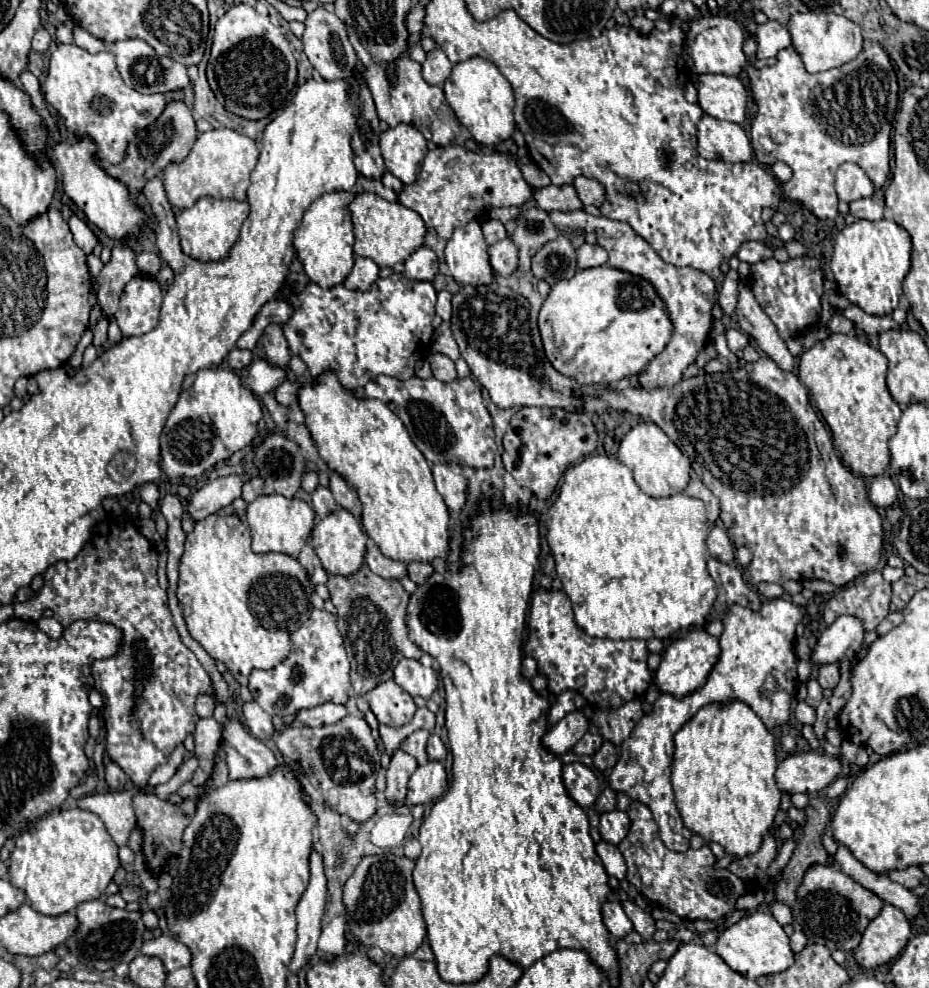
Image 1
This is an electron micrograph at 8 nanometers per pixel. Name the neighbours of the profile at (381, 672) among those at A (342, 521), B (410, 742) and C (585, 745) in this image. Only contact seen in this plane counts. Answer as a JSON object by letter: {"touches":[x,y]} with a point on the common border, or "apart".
{"A":{"touches":[347,575]},"B":"apart","C":"apart"}

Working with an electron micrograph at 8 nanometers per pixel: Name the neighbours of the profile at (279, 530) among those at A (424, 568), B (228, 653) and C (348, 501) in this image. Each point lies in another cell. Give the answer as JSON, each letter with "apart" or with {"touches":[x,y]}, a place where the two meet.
{"A":"apart","B":{"touches":[266,552]},"C":"apart"}

